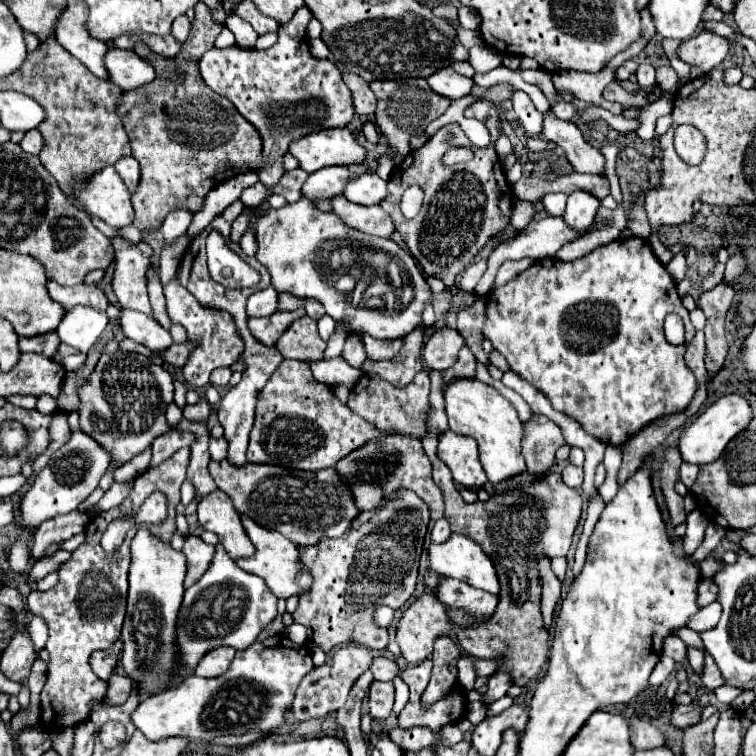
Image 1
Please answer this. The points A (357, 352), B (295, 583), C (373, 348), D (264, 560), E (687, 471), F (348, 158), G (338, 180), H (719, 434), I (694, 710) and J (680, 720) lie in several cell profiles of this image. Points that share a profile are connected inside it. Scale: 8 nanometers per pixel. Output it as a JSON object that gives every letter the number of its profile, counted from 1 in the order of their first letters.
{"A":1,"B":2,"C":3,"D":2,"E":4,"F":5,"G":6,"H":7,"I":8,"J":8}

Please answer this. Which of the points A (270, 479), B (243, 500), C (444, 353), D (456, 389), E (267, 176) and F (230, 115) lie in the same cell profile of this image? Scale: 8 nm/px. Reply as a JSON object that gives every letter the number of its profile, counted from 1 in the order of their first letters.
{"A":1,"B":1,"C":2,"D":3,"E":4,"F":5}

